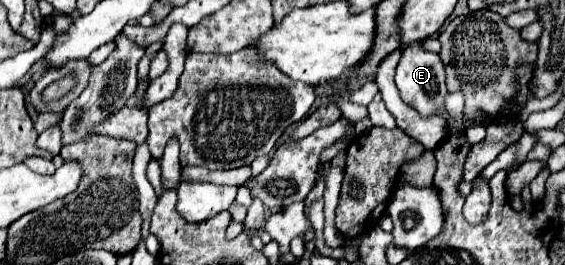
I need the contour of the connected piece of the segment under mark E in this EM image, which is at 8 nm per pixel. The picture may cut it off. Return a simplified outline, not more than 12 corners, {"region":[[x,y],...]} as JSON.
{"region":[[422,44],[402,50],[396,86],[422,116],[444,106],[444,64]]}

